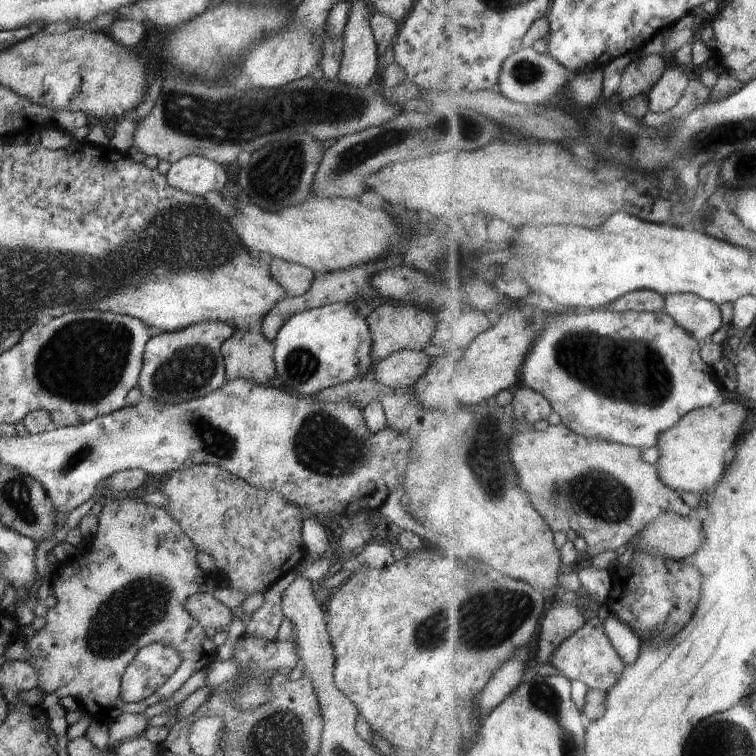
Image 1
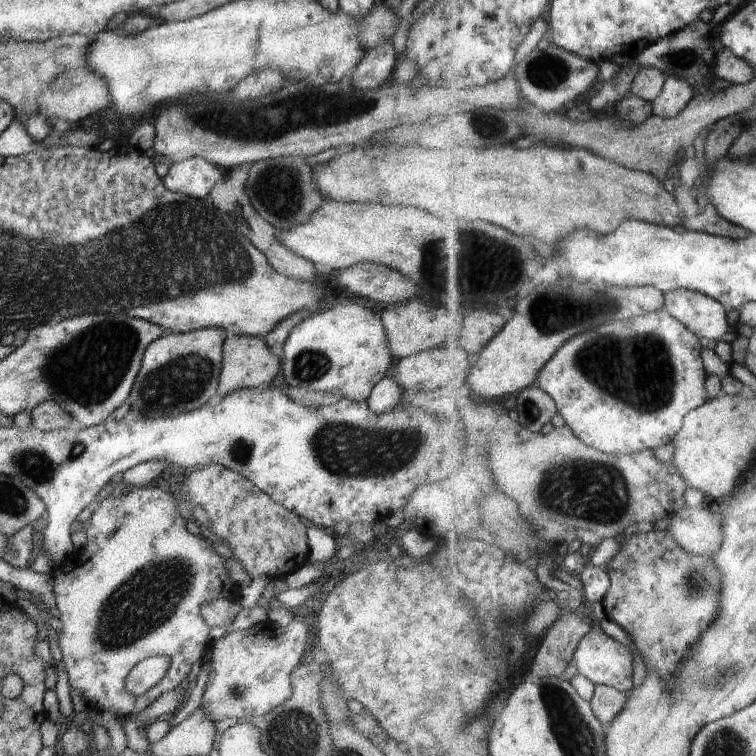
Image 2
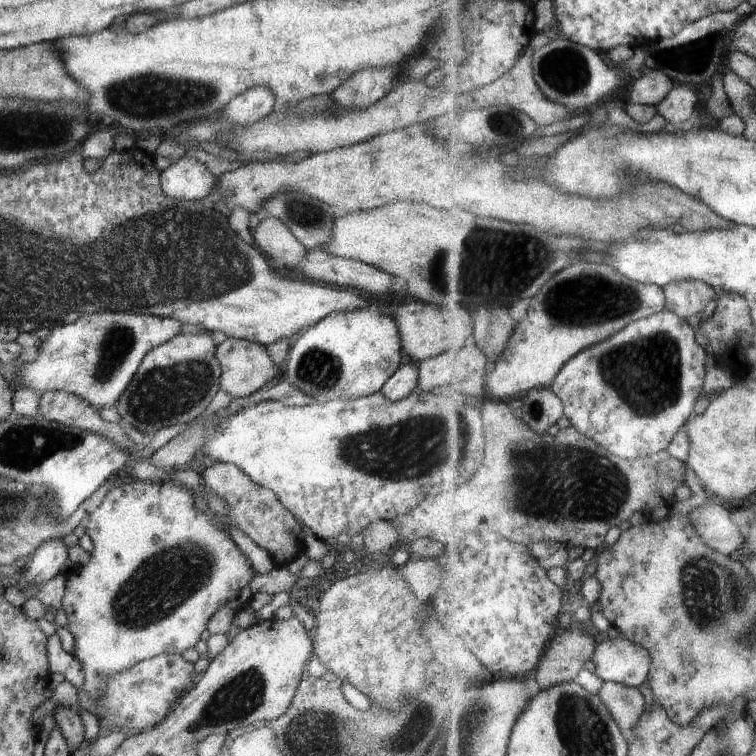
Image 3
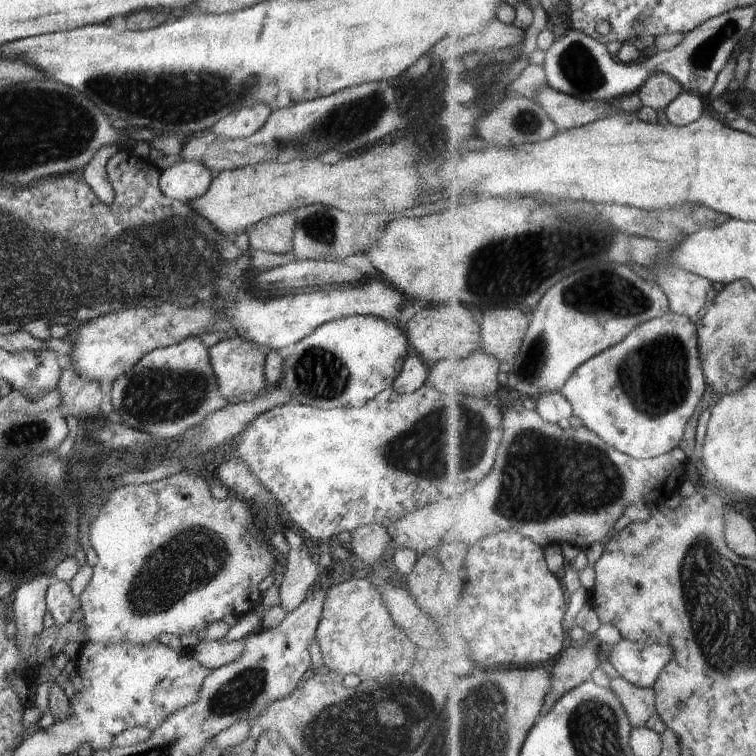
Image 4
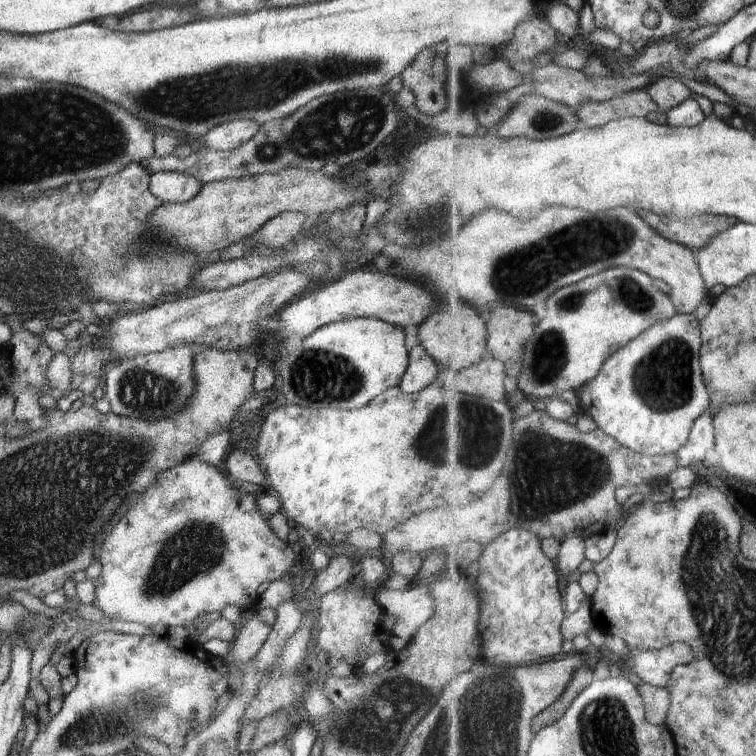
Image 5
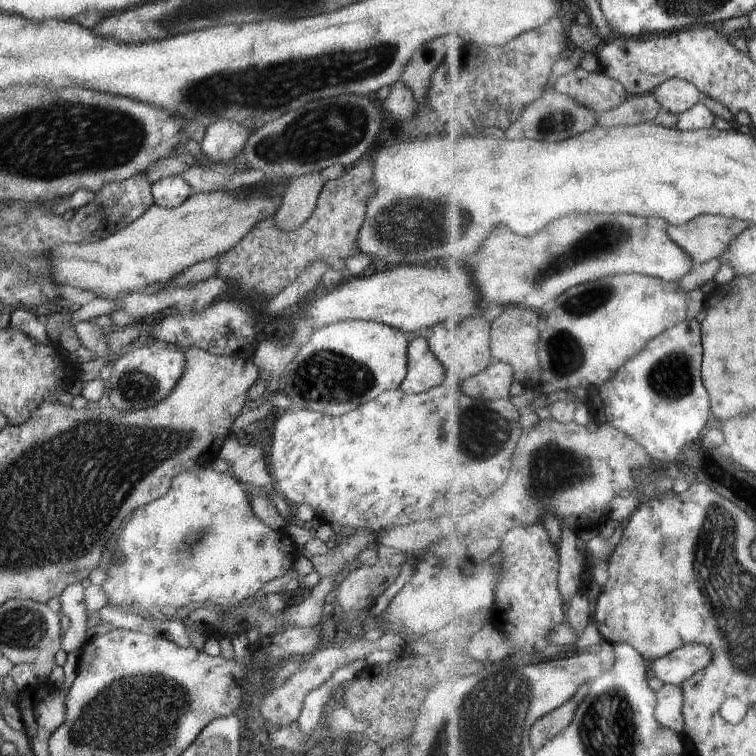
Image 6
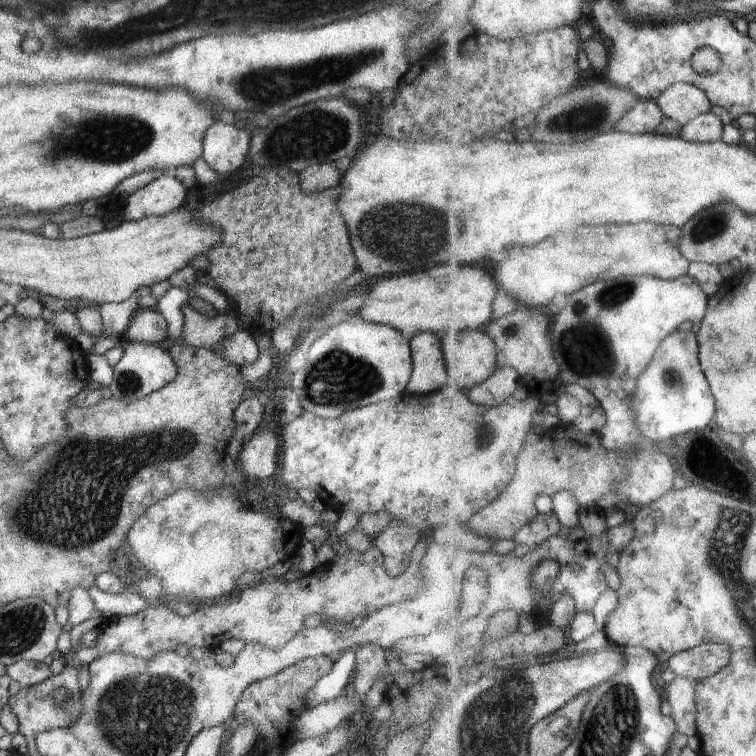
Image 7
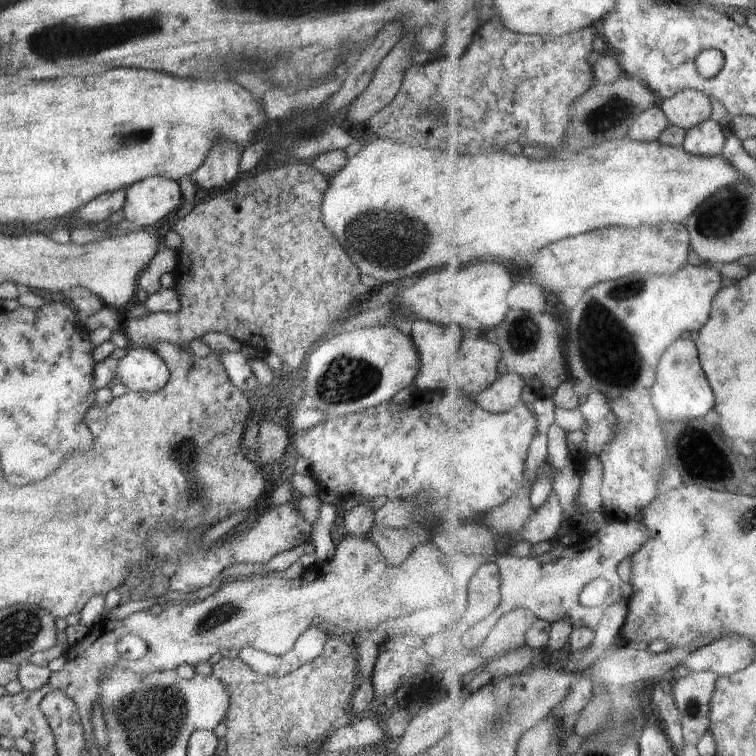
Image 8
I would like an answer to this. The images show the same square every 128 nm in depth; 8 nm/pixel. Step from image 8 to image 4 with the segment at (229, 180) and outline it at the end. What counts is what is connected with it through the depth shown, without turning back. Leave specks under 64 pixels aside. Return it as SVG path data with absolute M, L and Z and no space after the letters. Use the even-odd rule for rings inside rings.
M260 102L250 108L230 112L218 120L211 128L212 132L224 140L236 140L252 136L268 120L271 110L268 104Z

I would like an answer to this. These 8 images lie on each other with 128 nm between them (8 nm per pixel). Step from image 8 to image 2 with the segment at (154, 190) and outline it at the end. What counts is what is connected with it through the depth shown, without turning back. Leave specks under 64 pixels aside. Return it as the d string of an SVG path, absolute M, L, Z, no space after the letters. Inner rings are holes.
M189 158L170 163L170 170L163 178L164 186L175 193L185 194L196 200L205 199L221 180L222 172L203 158Z

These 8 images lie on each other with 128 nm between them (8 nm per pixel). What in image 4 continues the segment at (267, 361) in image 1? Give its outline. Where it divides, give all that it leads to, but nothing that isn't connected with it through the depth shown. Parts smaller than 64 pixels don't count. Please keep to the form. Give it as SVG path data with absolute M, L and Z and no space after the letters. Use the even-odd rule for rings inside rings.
M239 336L222 340L209 348L208 356L210 356L210 368L214 370L222 398L227 399L240 394L257 394L266 388L265 355L248 339Z

